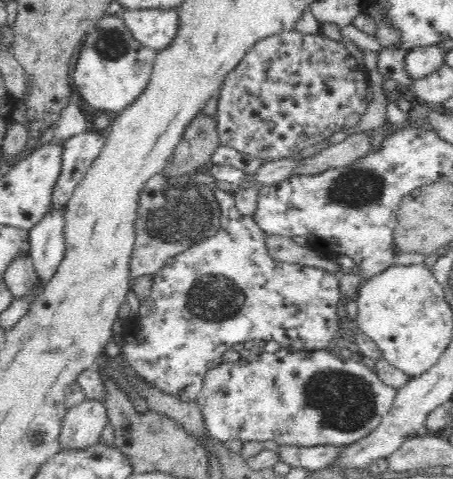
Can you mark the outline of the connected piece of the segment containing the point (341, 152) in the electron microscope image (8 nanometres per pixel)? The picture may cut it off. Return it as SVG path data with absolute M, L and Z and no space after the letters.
M368 132L351 134L339 144L330 145L306 160L292 175L320 174L322 171L345 168L364 159L371 151L372 137Z

